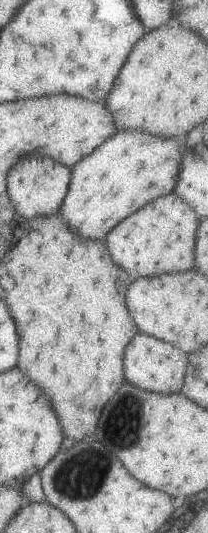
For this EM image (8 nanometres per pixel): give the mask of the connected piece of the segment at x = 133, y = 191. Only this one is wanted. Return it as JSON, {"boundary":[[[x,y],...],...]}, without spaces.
{"boundary":[[[117,130],[110,138],[99,144],[89,155],[81,158],[70,167],[70,180],[64,200],[58,214],[76,234],[84,238],[100,239],[126,215],[132,214],[138,207],[153,201],[162,194],[168,194],[176,182],[178,166],[182,160],[184,144],[178,138],[154,136],[138,130]]]}

